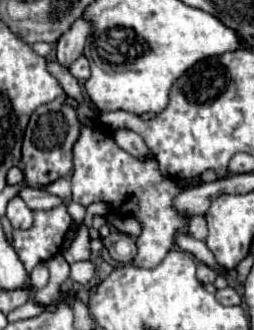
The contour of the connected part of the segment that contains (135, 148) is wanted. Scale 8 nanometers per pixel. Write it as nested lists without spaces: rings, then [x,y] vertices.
[[[116,129],[114,131],[114,141],[116,141],[118,147],[122,147],[124,151],[128,151],[134,157],[144,159],[150,153],[146,143],[144,143],[144,139],[138,133],[130,131],[130,129]]]

